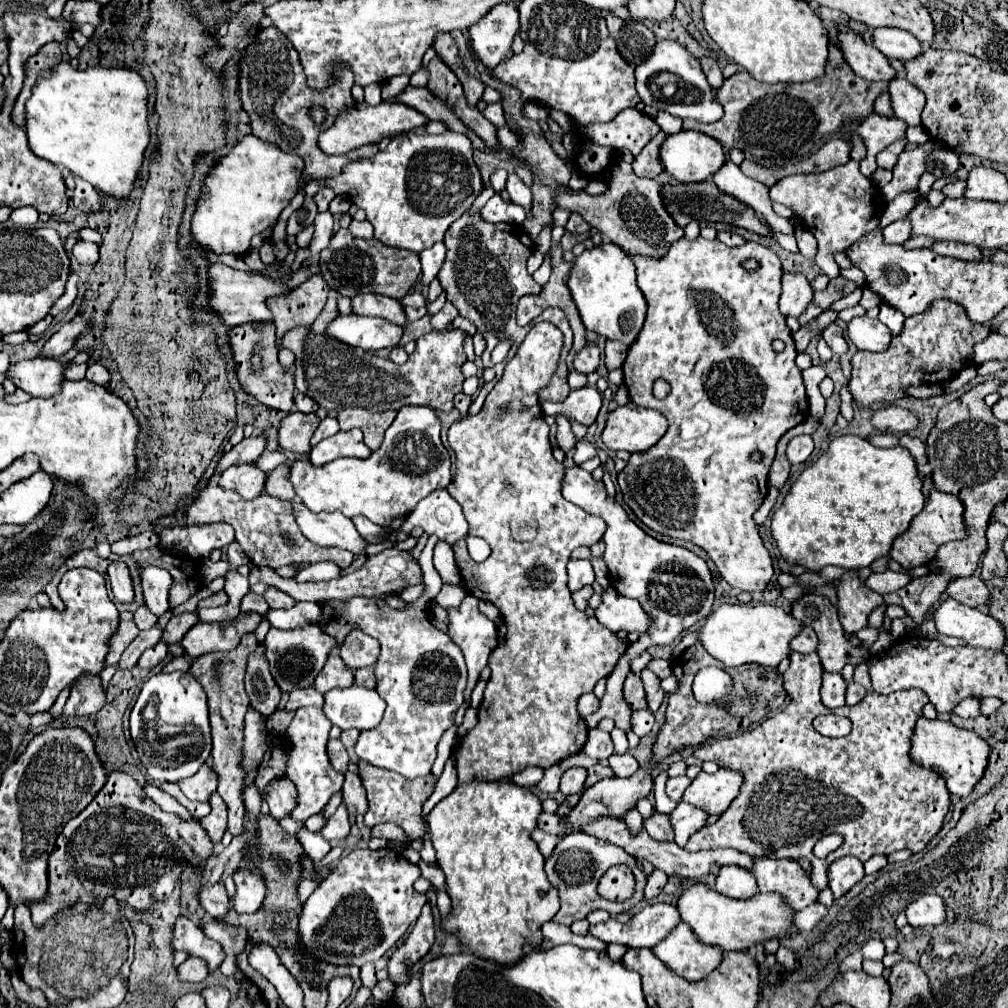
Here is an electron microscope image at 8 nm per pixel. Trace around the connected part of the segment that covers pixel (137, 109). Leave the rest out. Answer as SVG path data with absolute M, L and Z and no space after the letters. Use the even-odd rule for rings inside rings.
M60 63L50 79L38 79L38 83L32 89L32 97L26 101L26 133L30 149L38 157L54 165L62 165L70 169L72 175L86 179L100 195L114 199L126 199L140 175L146 149L150 145L150 127L146 117L146 85L142 77L132 69L88 67L80 71L70 63Z

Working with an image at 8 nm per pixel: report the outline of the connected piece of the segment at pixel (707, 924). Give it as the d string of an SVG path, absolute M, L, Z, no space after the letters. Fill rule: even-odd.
M702 883L686 889L676 903L682 921L686 921L702 943L716 945L722 951L746 951L752 943L764 943L770 939L782 939L796 933L792 907L784 903L784 895L758 893L752 899L730 899Z

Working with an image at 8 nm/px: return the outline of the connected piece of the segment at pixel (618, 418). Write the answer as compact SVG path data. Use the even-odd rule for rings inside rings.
M628 403L608 415L602 441L612 451L648 451L668 429L666 417L656 409Z

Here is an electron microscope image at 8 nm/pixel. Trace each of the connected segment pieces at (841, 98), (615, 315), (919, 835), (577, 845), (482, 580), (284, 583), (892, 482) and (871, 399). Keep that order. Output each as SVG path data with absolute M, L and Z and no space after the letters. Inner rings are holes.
M830 43L830 57L824 77L808 83L760 83L750 77L744 69L724 79L716 97L724 107L724 117L716 123L698 123L684 119L684 129L700 131L722 143L724 153L730 149L740 149L746 157L754 161L790 161L804 159L820 141L836 135L846 123L862 121L874 111L874 101L878 95L886 93L890 81L866 81L856 79L854 71L844 63L838 45Z
M600 243L584 249L576 259L566 281L572 299L588 331L596 331L606 339L632 345L646 319L646 299L636 285L636 267L616 243Z
M794 653L790 657L790 667L784 673L784 689L790 697L790 705L786 709L766 719L760 727L752 731L704 743L694 751L694 757L698 757L700 761L716 761L720 767L744 771L746 783L740 789L740 795L732 801L732 805L720 815L720 819L714 825L706 825L696 831L688 839L684 849L694 852L700 849L732 847L736 851L752 855L754 859L808 859L816 869L814 885L818 889L826 889L828 863L836 861L838 857L854 855L860 861L868 861L876 853L890 855L906 847L912 853L918 853L928 845L928 841L942 829L944 817L952 805L950 791L946 789L944 779L930 769L914 765L908 757L914 723L922 715L922 707L928 703L928 697L920 689L904 689L890 695L880 695L872 689L868 663L860 665L855 667L853 681L864 686L867 690L866 697L858 705L844 705L834 711L836 715L848 717L852 721L850 735L840 739L822 737L812 727L812 719L816 715L830 711L820 699L822 667L816 653ZM828 833L842 835L844 843L832 853L832 857L818 859L814 857L812 847L822 835Z
M584 831L570 833L570 835L566 835L566 837L562 837L558 841L552 857L546 859L546 875L548 875L550 883L558 889L558 895L560 895L560 909L554 915L554 921L564 923L564 925L572 925L578 919L586 919L588 913L594 911L594 909L606 909L612 915L624 913L624 911L632 909L636 903L642 901L644 885L646 885L646 871L638 865L636 859L632 859L632 855L628 855L622 847L616 847L614 843L604 841L604 839L592 837L592 835L584 833ZM618 863L626 863L636 873L636 895L630 901L622 903L622 905L610 903L610 901L602 899L596 893L596 885L598 885L600 875L606 873L608 867L618 865Z
M536 323L506 365L502 379L486 397L484 407L476 415L460 417L448 429L448 443L456 451L456 479L450 483L448 491L464 509L466 521L470 523L468 535L486 539L492 549L492 555L484 563L476 563L468 555L466 541L458 541L454 545L456 563L466 591L476 599L492 601L502 611L508 627L506 645L496 647L488 661L492 677L478 709L478 725L464 737L464 743L456 747L460 783L472 779L500 781L526 767L548 769L580 753L588 739L588 725L580 717L576 703L580 695L592 691L602 677L612 673L618 659L628 649L628 639L618 639L600 625L596 617L578 611L566 587L566 563L570 553L578 547L598 543L606 531L606 523L562 497L560 479L564 479L564 465L552 457L548 425L538 405L538 391L550 385L562 347L564 335L554 323Z
M394 547L368 557L368 561L364 563L364 567L356 573L344 575L340 579L332 579L332 581L320 581L320 583L296 583L294 579L284 579L280 577L276 571L268 569L268 567L254 567L250 571L250 585L254 583L264 583L264 585L272 585L278 587L280 591L296 597L296 601L324 601L324 599L340 599L340 601L348 601L356 595L384 595L384 593L398 592L400 593L405 587L414 585L422 579L420 573L420 565L414 557L410 557L406 551L398 551Z
M842 435L836 437L828 451L796 479L782 507L772 517L772 535L782 557L790 565L802 565L810 571L820 571L826 565L844 569L868 567L874 559L888 555L892 541L908 529L910 521L922 511L924 503L922 481L908 449L900 445L882 449L874 447L868 439Z
M936 299L928 311L906 317L900 335L892 339L886 353L858 351L852 357L854 373L848 383L850 393L858 407L870 407L872 403L908 397L908 387L946 383L956 373L972 365L974 345L984 341L988 335L990 329L982 323L972 323L958 303L952 303L950 299Z

